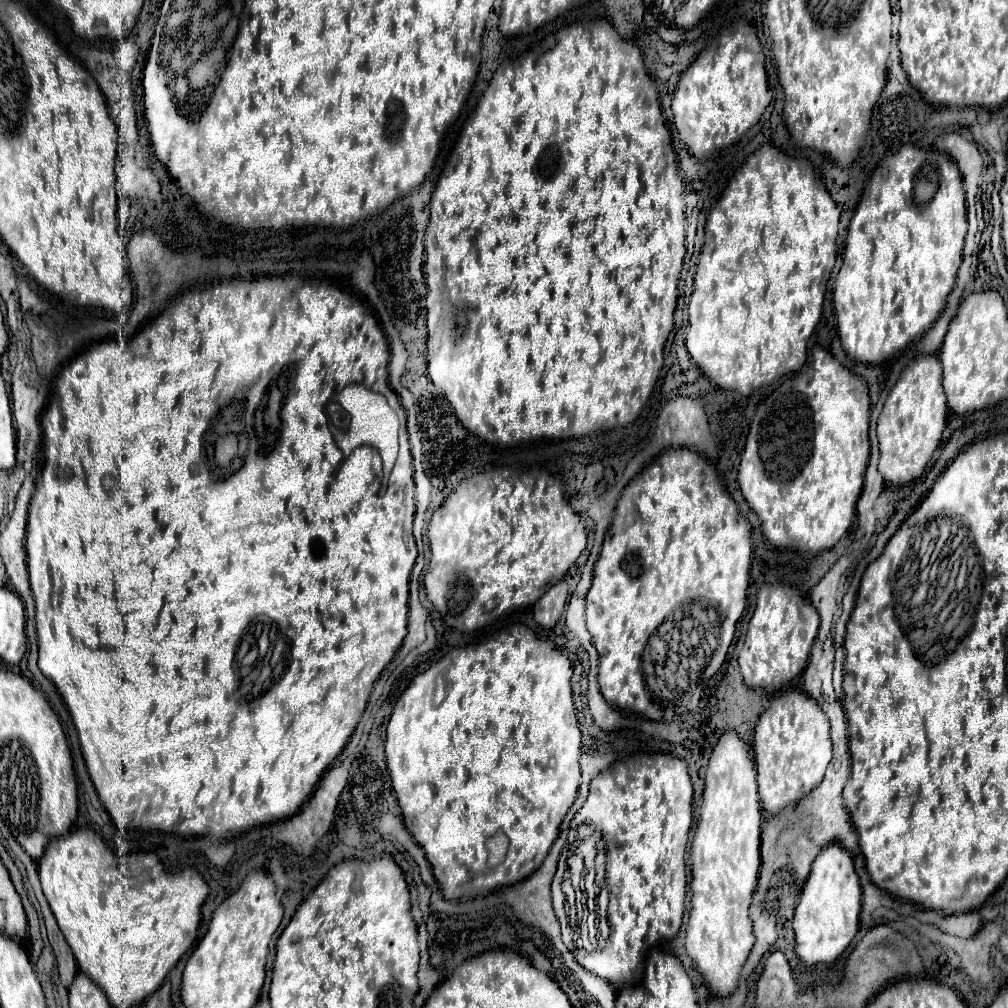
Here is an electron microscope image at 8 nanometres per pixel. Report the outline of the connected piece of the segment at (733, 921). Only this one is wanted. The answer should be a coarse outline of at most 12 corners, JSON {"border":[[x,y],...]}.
{"border":[[725,730],[689,844],[685,948],[711,992],[755,942],[751,748]]}

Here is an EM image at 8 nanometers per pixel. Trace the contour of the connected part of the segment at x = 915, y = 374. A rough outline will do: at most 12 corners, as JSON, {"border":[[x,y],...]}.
{"border":[[919,354],[877,420],[879,472],[919,478],[941,444],[941,362]]}

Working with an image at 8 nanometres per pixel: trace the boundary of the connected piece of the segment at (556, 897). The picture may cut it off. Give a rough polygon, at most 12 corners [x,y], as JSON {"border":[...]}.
{"border":[[561,876],[553,878],[553,908],[559,922],[567,920],[563,910],[565,894],[561,890]]}

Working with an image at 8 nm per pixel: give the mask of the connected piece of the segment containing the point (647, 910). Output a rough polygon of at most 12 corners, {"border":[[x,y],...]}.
{"border":[[635,754],[573,826],[607,842],[609,936],[575,960],[617,988],[675,938],[693,820],[687,764]]}

